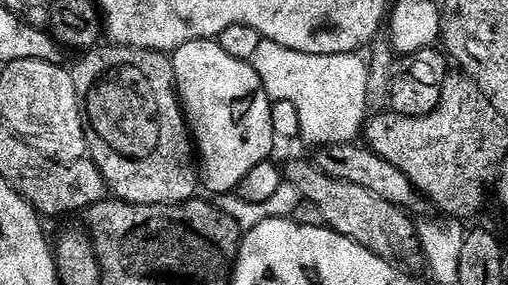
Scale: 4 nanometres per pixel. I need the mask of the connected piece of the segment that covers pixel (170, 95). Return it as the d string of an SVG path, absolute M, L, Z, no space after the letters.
M96 46L82 53L70 73L86 127L103 147L89 152L89 159L99 167L110 195L127 204L184 204L186 200L196 199L197 152L187 118L177 101L171 56L166 52L150 52L147 48L103 47Z

